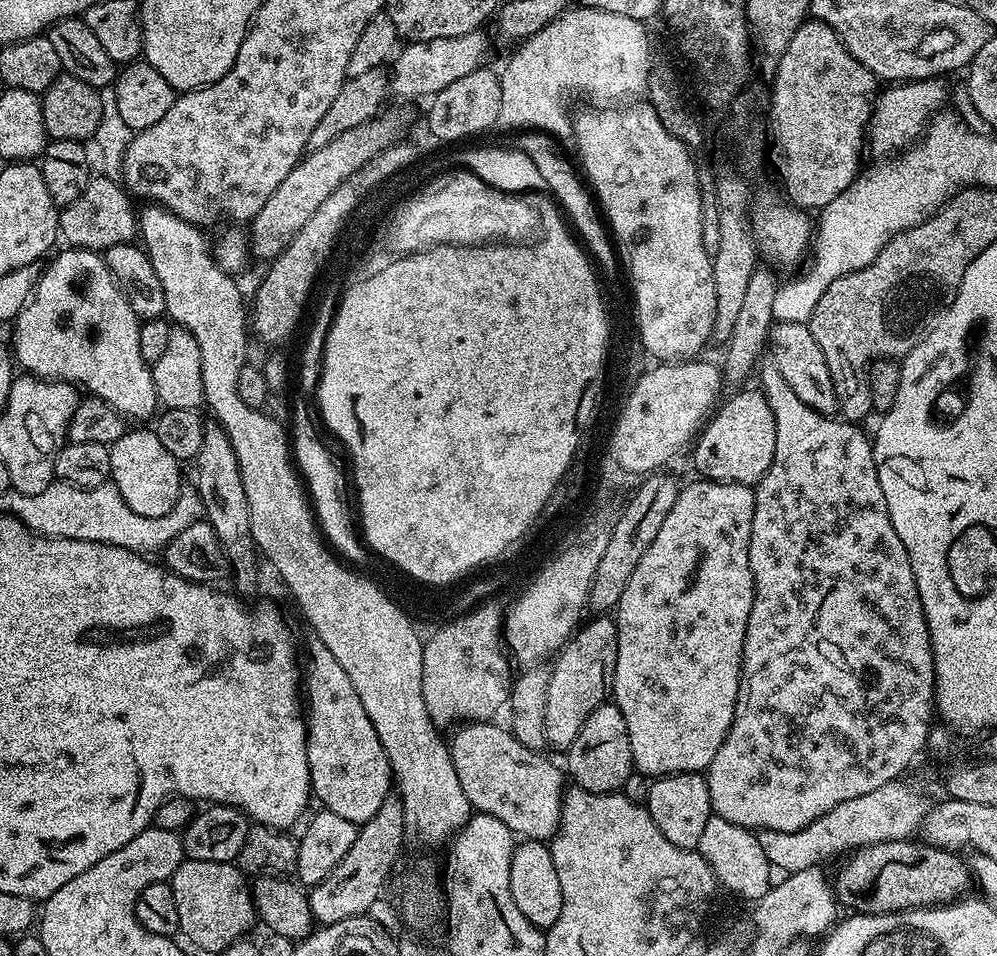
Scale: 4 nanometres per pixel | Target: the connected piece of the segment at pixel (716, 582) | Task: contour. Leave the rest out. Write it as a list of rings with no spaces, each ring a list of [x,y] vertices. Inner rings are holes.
[[[696,478],[693,484],[684,484],[680,497],[674,502],[674,510],[666,514],[666,522],[662,522],[662,530],[658,530],[658,538],[642,554],[642,562],[638,562],[634,574],[630,574],[630,582],[626,582],[626,590],[622,590],[622,598],[616,603],[614,619],[618,630],[618,658],[616,673],[612,679],[611,699],[622,710],[622,718],[626,718],[626,730],[630,734],[630,750],[635,771],[647,778],[673,776],[679,772],[703,773],[714,762],[714,754],[722,746],[730,726],[734,722],[734,708],[738,702],[738,686],[740,685],[740,669],[744,667],[744,639],[746,624],[750,622],[750,610],[754,606],[754,574],[750,570],[750,530],[754,522],[755,491],[746,484],[723,484],[720,480]]]

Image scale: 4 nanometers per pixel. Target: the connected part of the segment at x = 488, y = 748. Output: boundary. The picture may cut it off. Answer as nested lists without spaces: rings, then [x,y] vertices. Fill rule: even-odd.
[[[464,722],[455,729],[456,732],[450,736],[450,747],[452,749],[452,761],[454,762],[454,770],[458,770],[458,782],[462,782],[462,790],[466,794],[466,798],[472,803],[473,809],[477,813],[483,814],[485,816],[491,816],[493,821],[497,825],[505,824],[512,832],[517,832],[517,837],[523,838],[525,840],[543,840],[545,842],[551,841],[552,837],[556,835],[556,829],[560,827],[560,815],[562,814],[562,806],[564,805],[564,794],[566,791],[566,776],[556,764],[551,764],[547,760],[546,755],[541,754],[539,751],[532,751],[522,744],[515,737],[507,727],[504,728],[497,722]]]

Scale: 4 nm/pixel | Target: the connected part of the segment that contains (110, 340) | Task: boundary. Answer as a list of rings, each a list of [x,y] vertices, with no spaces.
[[[71,246],[63,250],[65,252],[57,251],[43,265],[32,297],[12,324],[10,352],[15,363],[19,367],[21,364],[25,373],[39,379],[65,380],[89,396],[102,398],[125,421],[151,421],[157,415],[158,401],[151,367],[142,358],[142,350],[138,346],[142,323],[140,317],[134,314],[134,310],[130,310],[130,302],[126,302],[101,253]]]

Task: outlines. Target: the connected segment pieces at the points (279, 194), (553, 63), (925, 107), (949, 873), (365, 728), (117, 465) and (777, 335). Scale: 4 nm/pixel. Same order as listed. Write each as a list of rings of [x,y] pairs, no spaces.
[[[400,108],[397,112],[385,111],[376,117],[375,120],[366,122],[362,126],[354,126],[354,130],[346,130],[346,134],[338,134],[331,142],[326,142],[326,146],[315,148],[305,155],[303,160],[286,174],[286,178],[270,194],[266,206],[258,210],[258,214],[250,222],[252,236],[250,235],[250,252],[263,262],[271,262],[290,246],[290,242],[310,222],[310,217],[314,215],[314,210],[334,194],[338,186],[342,186],[349,180],[359,167],[366,165],[380,151],[403,141],[404,131],[408,128],[408,112]]]
[[[579,6],[569,7],[567,11],[550,21],[544,28],[537,33],[528,37],[517,47],[516,53],[509,58],[504,64],[504,69],[499,69],[500,85],[502,86],[502,107],[498,110],[498,125],[503,128],[516,128],[515,130],[535,130],[537,132],[549,133],[556,138],[568,136],[572,130],[573,117],[568,116],[568,99],[571,96],[581,96],[582,99],[588,100],[592,106],[624,106],[629,102],[645,95],[648,86],[648,75],[654,67],[652,60],[652,44],[648,41],[648,32],[645,21],[635,20],[634,18],[625,18],[623,14],[610,14],[606,10],[594,10],[593,8],[581,8]]]
[[[909,80],[907,83],[893,83],[879,93],[872,105],[872,117],[868,123],[866,144],[876,158],[888,158],[913,145],[924,134],[935,113],[945,107],[950,92],[944,89],[944,80]]]
[[[907,839],[900,841],[888,841],[888,842],[878,842],[876,845],[870,845],[868,847],[857,848],[847,857],[848,862],[844,863],[840,870],[833,877],[832,887],[836,895],[837,901],[845,908],[848,907],[849,911],[858,913],[859,915],[870,915],[877,916],[878,914],[890,914],[891,912],[905,912],[906,910],[914,910],[915,908],[934,908],[937,906],[947,906],[963,897],[964,892],[968,888],[968,880],[970,882],[970,873],[967,863],[963,859],[959,860],[957,853],[955,851],[949,850],[947,848],[935,848],[933,844],[927,842],[919,842],[920,844],[915,844],[915,839]]]
[[[312,638],[308,644],[308,665],[302,668],[302,688],[306,693],[306,723],[308,725],[308,769],[312,783],[312,796],[320,799],[325,809],[338,818],[346,818],[346,822],[356,825],[366,823],[374,818],[378,806],[393,791],[394,777],[388,761],[386,750],[362,706],[362,698],[358,698],[358,690],[354,690],[354,682],[342,670],[341,664],[334,659],[334,654],[326,650],[321,640]]]
[[[136,426],[133,430],[125,430],[122,438],[118,438],[118,442],[110,445],[108,452],[110,456],[110,472],[111,483],[116,485],[118,494],[122,494],[122,498],[126,502],[126,506],[130,506],[130,510],[134,510],[134,514],[142,514],[142,518],[162,518],[162,514],[166,514],[175,506],[177,498],[182,491],[180,485],[180,468],[181,461],[174,458],[174,454],[170,454],[170,450],[166,450],[166,446],[162,446],[162,442],[158,442],[155,431],[148,426]]]
[[[798,322],[773,323],[771,332],[768,333],[766,343],[767,355],[770,354],[770,363],[776,367],[778,374],[786,378],[790,390],[798,394],[801,402],[806,402],[810,410],[823,416],[835,417],[838,412],[838,398],[834,390],[834,382],[830,374],[830,366],[826,366],[826,358],[822,358],[822,349],[818,342],[814,342],[814,334],[808,329],[807,324]]]

